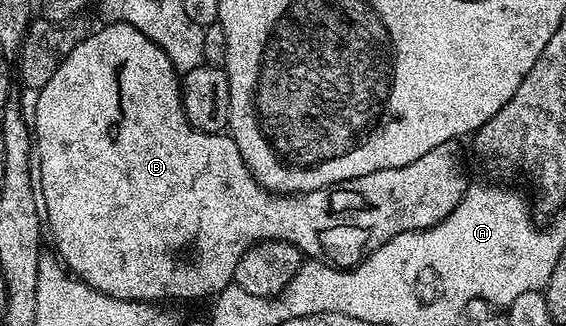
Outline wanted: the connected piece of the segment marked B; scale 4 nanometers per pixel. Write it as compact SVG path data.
M108 23L100 26L100 31L92 30L65 61L45 81L45 85L34 96L35 123L33 119L33 151L37 156L37 191L41 196L41 207L45 212L45 223L49 235L55 238L55 247L59 250L58 258L69 268L70 274L86 282L95 290L109 297L131 300L161 301L159 299L203 299L214 297L226 287L232 286L237 261L245 257L245 253L253 245L264 243L267 239L280 239L292 243L298 251L311 261L324 261L332 267L350 269L363 262L381 245L385 245L393 237L406 231L420 231L437 225L461 201L467 192L467 167L463 164L463 151L456 140L450 139L429 153L417 157L417 161L409 161L409 165L401 165L397 169L381 169L377 173L365 173L365 177L353 177L344 183L336 183L334 187L322 187L306 191L300 195L281 195L278 191L269 191L262 187L253 177L251 170L241 157L241 149L237 149L230 134L210 135L198 131L187 119L183 108L183 92L181 75L176 71L169 57L157 44L145 37L133 25L124 23Z

